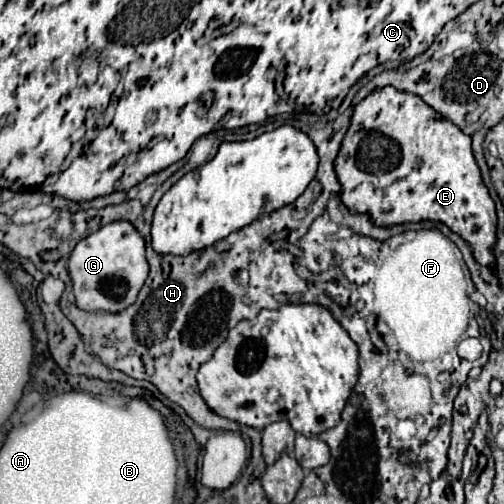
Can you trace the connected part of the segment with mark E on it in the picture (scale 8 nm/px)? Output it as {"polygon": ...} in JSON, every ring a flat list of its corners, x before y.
{"polygon":[[392,85,374,89,354,107,334,163,338,181,344,189,340,195,342,203,358,213,370,213,376,225,418,223,422,219,442,221,472,247,474,259,480,265,494,265,490,249,496,243,496,209,480,177,470,143,472,141,466,133,426,105,422,97,404,93]]}

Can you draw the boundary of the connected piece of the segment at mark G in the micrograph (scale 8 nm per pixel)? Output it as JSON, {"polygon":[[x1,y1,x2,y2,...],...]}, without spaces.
{"polygon":[[114,221,96,233,78,241,68,259,68,273,76,305,84,311,118,313,136,301,148,277,148,261,144,255,144,239,130,221]]}

